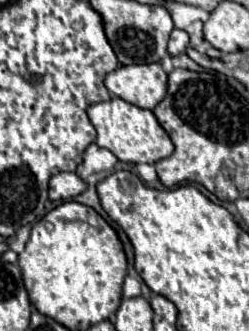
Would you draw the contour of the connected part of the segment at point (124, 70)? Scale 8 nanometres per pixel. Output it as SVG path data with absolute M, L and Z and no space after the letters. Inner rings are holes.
M159 63L121 65L105 77L105 87L135 107L153 109L167 93L167 73Z

